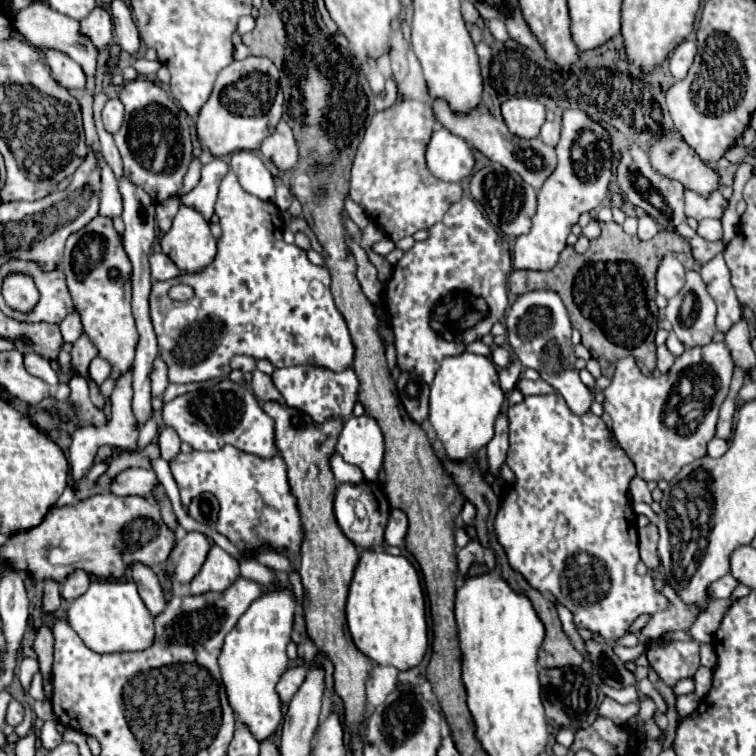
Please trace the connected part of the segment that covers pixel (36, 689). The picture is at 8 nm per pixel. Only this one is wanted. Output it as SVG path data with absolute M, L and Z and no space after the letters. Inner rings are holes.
M38 672L38 674L34 674L34 678L32 678L32 684L30 684L30 696L34 698L34 700L46 700L46 696L44 696L44 690L42 690L42 674Z

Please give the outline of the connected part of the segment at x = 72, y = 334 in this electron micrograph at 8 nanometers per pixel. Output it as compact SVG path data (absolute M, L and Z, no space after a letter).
M76 310L70 312L70 314L60 322L60 330L62 330L64 342L76 342L76 340L78 340L78 336L82 334L82 328L80 328L80 316L76 316Z

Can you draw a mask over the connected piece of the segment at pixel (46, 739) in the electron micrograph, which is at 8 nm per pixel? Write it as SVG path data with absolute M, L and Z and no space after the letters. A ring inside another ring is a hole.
M44 722L42 726L42 734L40 734L40 744L46 750L54 750L58 744L62 744L62 734L58 734L58 730L54 728L54 722Z

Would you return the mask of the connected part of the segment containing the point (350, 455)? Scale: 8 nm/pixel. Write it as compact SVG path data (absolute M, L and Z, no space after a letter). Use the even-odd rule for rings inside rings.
M367 414L346 420L337 441L336 452L346 462L356 464L368 482L376 482L384 460L384 438L376 420Z

